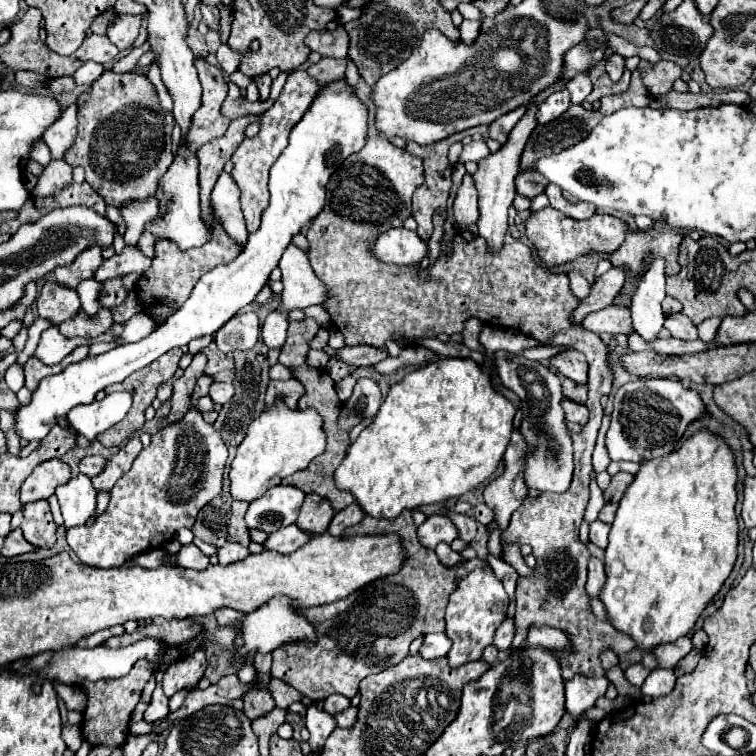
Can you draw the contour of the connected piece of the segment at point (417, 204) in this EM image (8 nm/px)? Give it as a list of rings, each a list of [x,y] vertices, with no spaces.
[[[475,126],[475,128],[465,130],[465,132],[461,132],[461,134],[453,134],[453,136],[445,138],[445,140],[439,140],[439,142],[431,144],[431,146],[419,146],[417,142],[411,142],[411,140],[407,142],[407,146],[405,146],[407,152],[413,154],[413,156],[419,156],[419,158],[423,160],[423,166],[425,166],[425,182],[415,190],[415,194],[413,194],[413,208],[411,208],[411,214],[413,214],[413,218],[415,218],[417,224],[419,224],[417,234],[419,234],[421,240],[427,242],[427,240],[431,238],[431,234],[433,234],[431,218],[433,218],[435,210],[447,206],[447,198],[449,198],[449,190],[451,190],[451,172],[453,172],[453,170],[449,168],[449,162],[447,162],[447,150],[449,150],[449,146],[451,146],[453,142],[459,142],[459,140],[467,138],[467,136],[485,134],[485,132],[487,132],[487,126]]]

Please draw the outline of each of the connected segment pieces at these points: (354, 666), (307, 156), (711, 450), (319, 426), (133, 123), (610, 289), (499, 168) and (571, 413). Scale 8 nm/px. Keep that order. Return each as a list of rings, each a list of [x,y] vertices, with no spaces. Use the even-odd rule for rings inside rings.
[[[403,510],[393,520],[365,514],[359,524],[345,530],[345,538],[399,534],[407,556],[401,572],[379,578],[343,600],[315,608],[301,608],[301,616],[315,628],[317,642],[291,642],[279,646],[273,652],[273,678],[293,684],[293,688],[311,700],[321,700],[335,692],[353,698],[365,676],[401,662],[409,652],[409,644],[419,634],[445,630],[445,604],[455,590],[457,572],[445,568],[435,550],[419,544],[415,530],[409,510]]]
[[[347,78],[333,80],[317,92],[313,104],[301,118],[301,122],[291,130],[289,146],[285,154],[273,164],[269,176],[269,192],[271,202],[261,218],[261,228],[249,234],[243,252],[237,260],[217,266],[211,272],[203,274],[199,284],[195,284],[191,296],[185,304],[165,318],[147,338],[135,344],[117,346],[99,356],[87,356],[81,362],[69,364],[63,372],[55,376],[47,376],[39,382],[33,392],[33,400],[25,406],[19,406],[15,412],[15,432],[25,440],[43,440],[49,430],[57,424],[59,418],[65,418],[71,408],[79,404],[91,404],[95,394],[111,384],[123,382],[133,372],[149,366],[153,360],[163,356],[173,348],[181,348],[195,338],[215,334],[229,318],[233,318],[243,306],[251,304],[263,284],[269,280],[273,268],[289,246],[293,234],[301,232],[301,228],[313,220],[325,206],[325,186],[331,174],[339,168],[339,164],[351,154],[359,152],[367,138],[367,106],[359,100],[355,88],[347,82]]]
[[[701,428],[679,450],[641,460],[639,472],[625,490],[605,550],[607,582],[601,602],[613,626],[627,632],[639,648],[653,648],[685,636],[709,600],[719,592],[737,560],[737,458],[723,436]]]
[[[283,396],[275,398],[275,404],[267,406],[257,420],[247,428],[243,442],[231,462],[231,496],[237,500],[255,500],[269,488],[277,486],[285,476],[305,470],[313,458],[321,456],[327,446],[327,434],[323,430],[323,418],[315,408],[291,410]]]
[[[103,72],[91,86],[91,100],[77,110],[79,134],[73,148],[65,154],[65,162],[73,168],[81,166],[85,170],[85,180],[91,188],[105,198],[107,204],[121,206],[129,200],[153,196],[159,180],[173,164],[171,152],[171,130],[173,116],[159,106],[159,100],[153,96],[153,84],[147,76],[141,74],[115,74]]]
[[[613,266],[609,272],[599,276],[591,288],[591,294],[585,300],[581,300],[581,304],[575,308],[573,322],[581,322],[589,312],[597,312],[611,306],[623,282],[625,282],[625,268],[621,266]]]
[[[533,104],[531,110],[519,120],[519,124],[513,128],[509,140],[505,146],[501,146],[499,152],[495,152],[493,156],[485,158],[479,162],[479,170],[473,174],[475,178],[475,186],[479,192],[479,236],[483,236],[487,240],[489,252],[499,252],[505,244],[505,236],[507,236],[507,212],[509,206],[515,198],[515,176],[521,172],[519,168],[519,160],[525,148],[525,142],[529,138],[529,134],[535,128],[535,120],[533,120]]]
[[[563,398],[561,404],[567,404],[567,420],[569,420],[569,422],[577,422],[577,424],[581,424],[581,426],[587,422],[587,418],[589,418],[587,406],[577,404],[577,402],[569,400],[569,398]]]

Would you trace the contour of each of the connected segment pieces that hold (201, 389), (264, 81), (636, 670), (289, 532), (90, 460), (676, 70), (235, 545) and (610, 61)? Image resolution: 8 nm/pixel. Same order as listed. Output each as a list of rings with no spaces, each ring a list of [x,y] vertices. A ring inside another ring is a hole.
[[[205,374],[205,376],[201,376],[199,380],[197,380],[197,384],[195,384],[195,390],[193,390],[193,394],[191,394],[191,406],[195,406],[197,404],[197,400],[201,398],[201,396],[207,396],[207,392],[209,392],[209,384],[211,384],[213,380]]]
[[[263,74],[263,76],[257,76],[257,78],[253,78],[253,82],[255,82],[255,84],[257,84],[257,88],[259,88],[261,100],[267,100],[267,96],[269,96],[269,90],[271,90],[271,76],[269,76],[269,74]]]
[[[633,664],[625,670],[625,678],[633,684],[633,686],[641,686],[645,682],[645,678],[649,676],[649,670],[643,668],[643,664]]]
[[[291,524],[269,534],[269,538],[265,540],[265,548],[281,552],[281,554],[289,554],[289,552],[295,552],[299,546],[307,544],[311,538],[313,534],[297,528],[297,524]]]
[[[85,456],[79,462],[79,472],[83,472],[89,478],[93,478],[93,476],[97,476],[101,472],[103,466],[105,466],[105,458],[103,456]]]
[[[657,62],[653,70],[643,72],[643,84],[649,88],[651,96],[665,96],[673,92],[675,80],[679,80],[683,74],[683,68],[675,62]]]
[[[227,542],[223,548],[219,548],[217,556],[219,556],[219,564],[231,564],[231,562],[239,562],[245,560],[249,556],[249,548],[239,544],[239,542]]]
[[[613,54],[607,58],[607,74],[611,76],[611,80],[619,80],[623,76],[623,70],[625,70],[625,58],[619,56],[619,54]]]

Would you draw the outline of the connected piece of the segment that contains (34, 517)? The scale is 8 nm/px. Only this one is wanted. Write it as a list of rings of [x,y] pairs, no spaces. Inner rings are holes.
[[[37,500],[25,506],[25,518],[21,522],[23,536],[37,548],[51,548],[57,540],[57,524],[53,520],[47,500]]]

